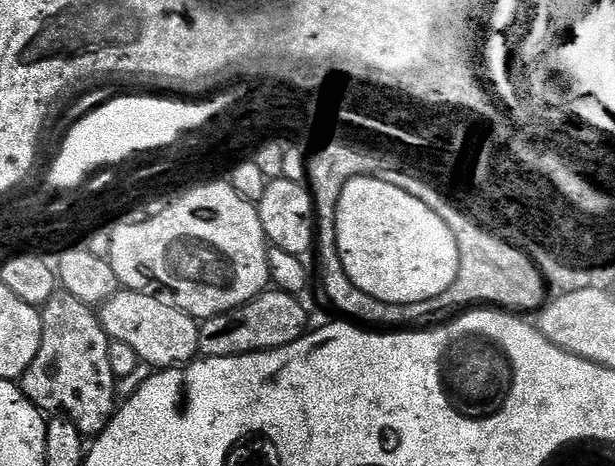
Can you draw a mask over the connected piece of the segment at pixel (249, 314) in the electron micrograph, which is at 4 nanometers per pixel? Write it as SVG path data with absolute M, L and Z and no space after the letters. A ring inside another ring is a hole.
M267 289L252 301L205 320L198 328L198 349L207 359L275 351L307 334L306 307L297 295Z

